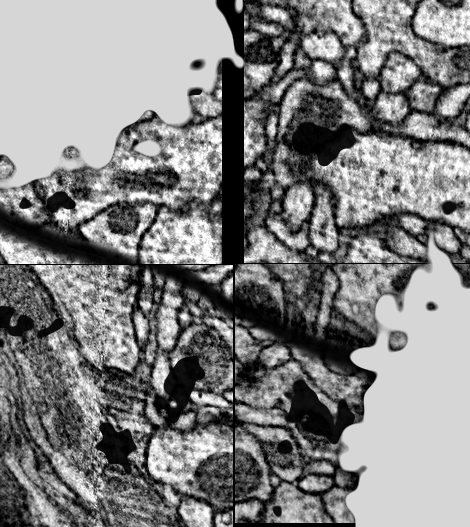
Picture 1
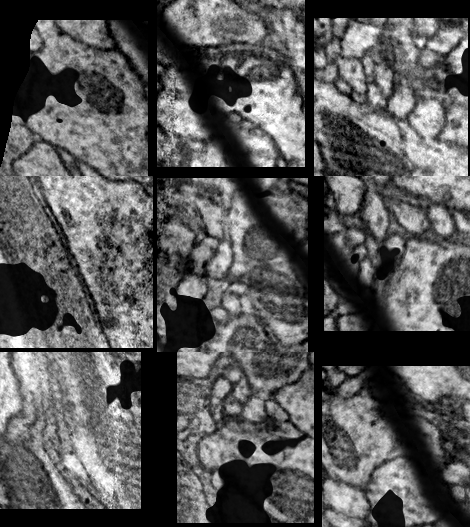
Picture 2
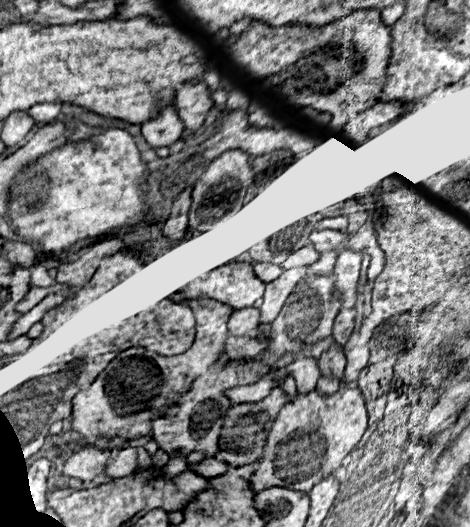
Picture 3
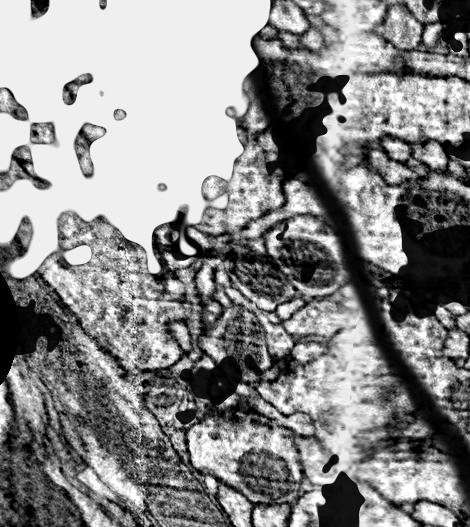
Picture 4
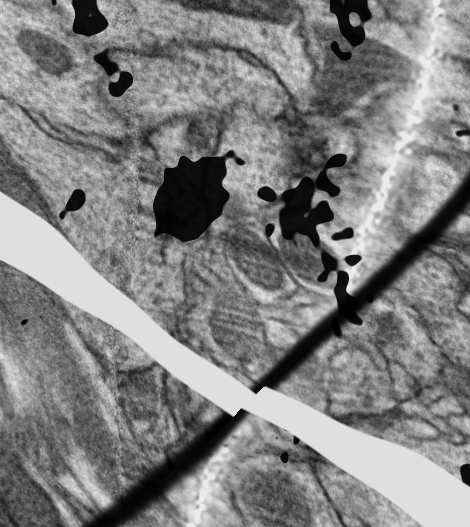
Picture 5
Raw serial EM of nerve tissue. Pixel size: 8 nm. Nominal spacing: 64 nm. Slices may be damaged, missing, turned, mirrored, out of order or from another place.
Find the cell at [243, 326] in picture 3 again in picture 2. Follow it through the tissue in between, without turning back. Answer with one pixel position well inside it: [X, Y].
[350, 388]

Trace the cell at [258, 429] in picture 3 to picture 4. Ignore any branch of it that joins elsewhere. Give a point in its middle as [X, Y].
[311, 454]

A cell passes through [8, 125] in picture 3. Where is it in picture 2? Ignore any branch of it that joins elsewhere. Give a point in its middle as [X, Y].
[468, 224]

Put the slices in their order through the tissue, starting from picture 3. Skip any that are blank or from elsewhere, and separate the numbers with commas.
3, 1, 4, 5, 2

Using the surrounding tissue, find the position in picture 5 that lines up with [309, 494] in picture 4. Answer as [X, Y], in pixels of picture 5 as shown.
[261, 454]

